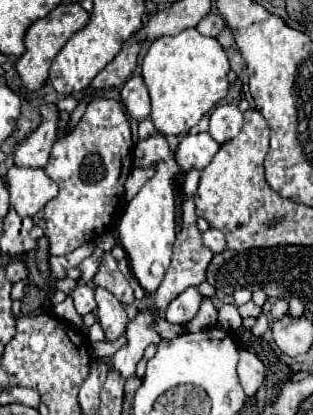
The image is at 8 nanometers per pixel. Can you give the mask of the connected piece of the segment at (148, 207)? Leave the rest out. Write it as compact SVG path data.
M154 134L136 144L134 164L136 166L158 164L158 170L126 206L126 212L118 226L118 238L128 254L132 274L136 276L140 286L148 294L152 294L164 280L164 274L166 274L166 270L170 266L170 258L172 258L172 244L174 244L174 236L176 236L176 204L174 204L172 178L178 172L178 164L176 164L174 154L162 134Z

